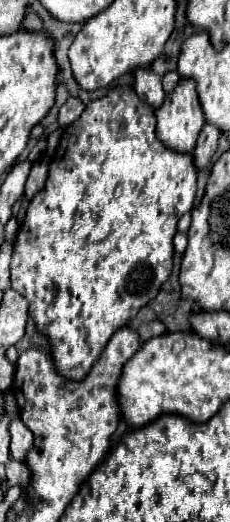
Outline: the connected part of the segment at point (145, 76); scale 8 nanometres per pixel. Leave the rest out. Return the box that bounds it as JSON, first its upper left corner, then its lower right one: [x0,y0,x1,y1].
[134,69,164,107]

